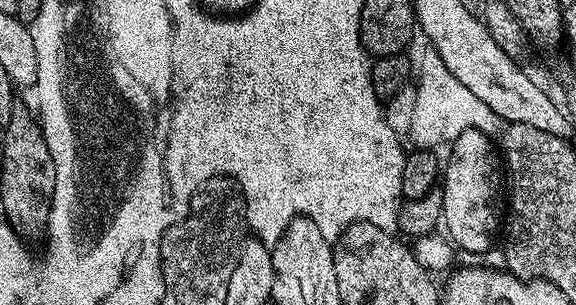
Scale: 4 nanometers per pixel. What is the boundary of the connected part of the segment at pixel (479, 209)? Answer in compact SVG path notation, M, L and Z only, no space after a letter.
M466 129L460 132L458 138L455 139L452 145L449 147L449 150L451 149L450 159L448 159L447 162L445 159L444 173L441 175L441 178L440 178L440 189L442 192L442 222L444 223L444 230L445 230L445 226L447 230L447 231L445 230L445 233L448 235L451 243L453 243L453 245L457 247L459 251L467 250L467 252L470 254L484 253L485 250L488 249L489 246L493 244L494 233L496 233L497 230L499 233L499 230L500 230L500 222L498 226L498 186L500 190L500 187L503 185L504 178L503 178L503 175L500 173L500 162L499 162L499 159L496 157L495 143L493 146L493 144L490 142L492 142L491 135L486 134L483 131L475 130L475 129Z

